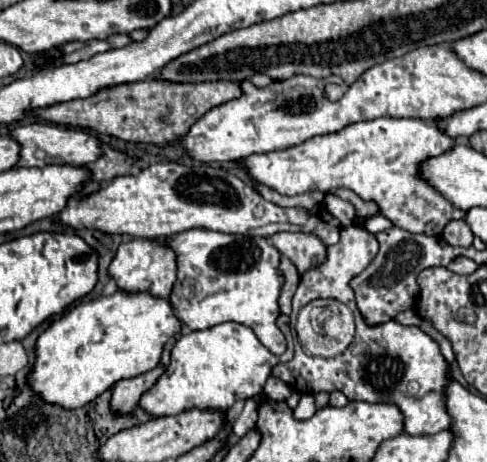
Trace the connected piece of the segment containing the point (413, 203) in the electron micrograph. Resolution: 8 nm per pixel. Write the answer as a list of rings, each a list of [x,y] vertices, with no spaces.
[[[379,117],[371,121],[359,121],[343,127],[341,131],[315,135],[299,145],[249,155],[237,163],[257,183],[275,189],[281,195],[299,195],[307,191],[335,193],[339,187],[355,191],[365,201],[375,201],[395,227],[441,235],[449,219],[463,219],[465,211],[453,209],[429,183],[419,177],[419,163],[427,157],[441,155],[453,147],[453,139],[445,137],[431,121],[423,119],[395,119]]]

